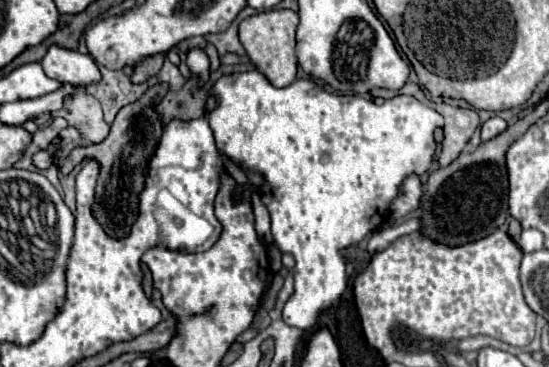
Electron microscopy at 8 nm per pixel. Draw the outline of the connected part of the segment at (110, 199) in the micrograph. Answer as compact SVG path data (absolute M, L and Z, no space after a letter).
M164 85L150 87L138 101L134 101L118 111L114 123L110 125L110 133L104 141L76 147L60 165L62 175L68 175L84 159L96 159L100 163L100 175L98 175L98 183L96 183L92 215L104 227L104 231L108 231L108 235L112 235L112 239L128 237L132 225L138 219L138 205L140 205L138 197L146 185L148 163L150 163L152 155L156 153L160 135L164 131L162 115L154 109L154 105L160 103L164 93L166 93Z

